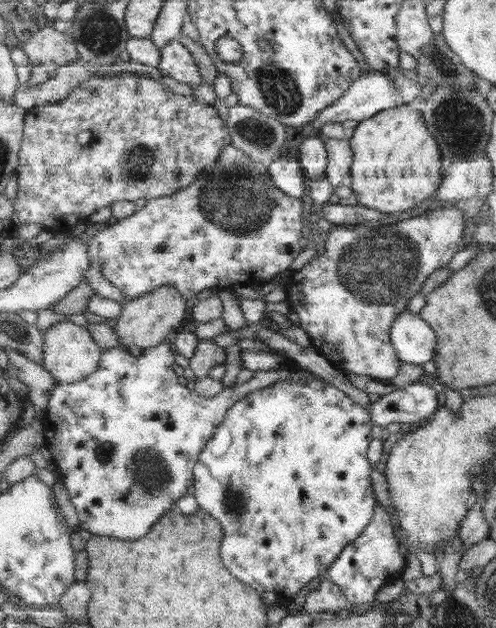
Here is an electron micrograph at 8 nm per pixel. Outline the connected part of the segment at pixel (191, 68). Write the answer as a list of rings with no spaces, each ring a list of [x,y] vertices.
[[[179,39],[174,40],[162,49],[159,70],[170,78],[179,83],[185,83],[191,88],[204,83],[194,56]]]

